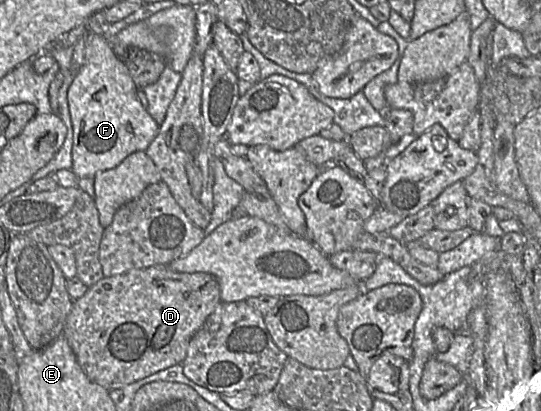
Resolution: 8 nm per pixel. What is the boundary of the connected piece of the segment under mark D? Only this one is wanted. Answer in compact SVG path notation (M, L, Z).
M166 264L155 265L143 269L130 270L111 277L103 277L94 285L88 287L86 293L81 298L73 302L73 306L65 323L63 334L66 337L71 349L73 350L79 365L88 378L92 382L110 391L127 386L161 370L182 363L187 355L187 349L190 340L204 325L208 317L214 312L218 304L221 302L219 283L217 279L209 273L175 272L171 270L170 267Z

